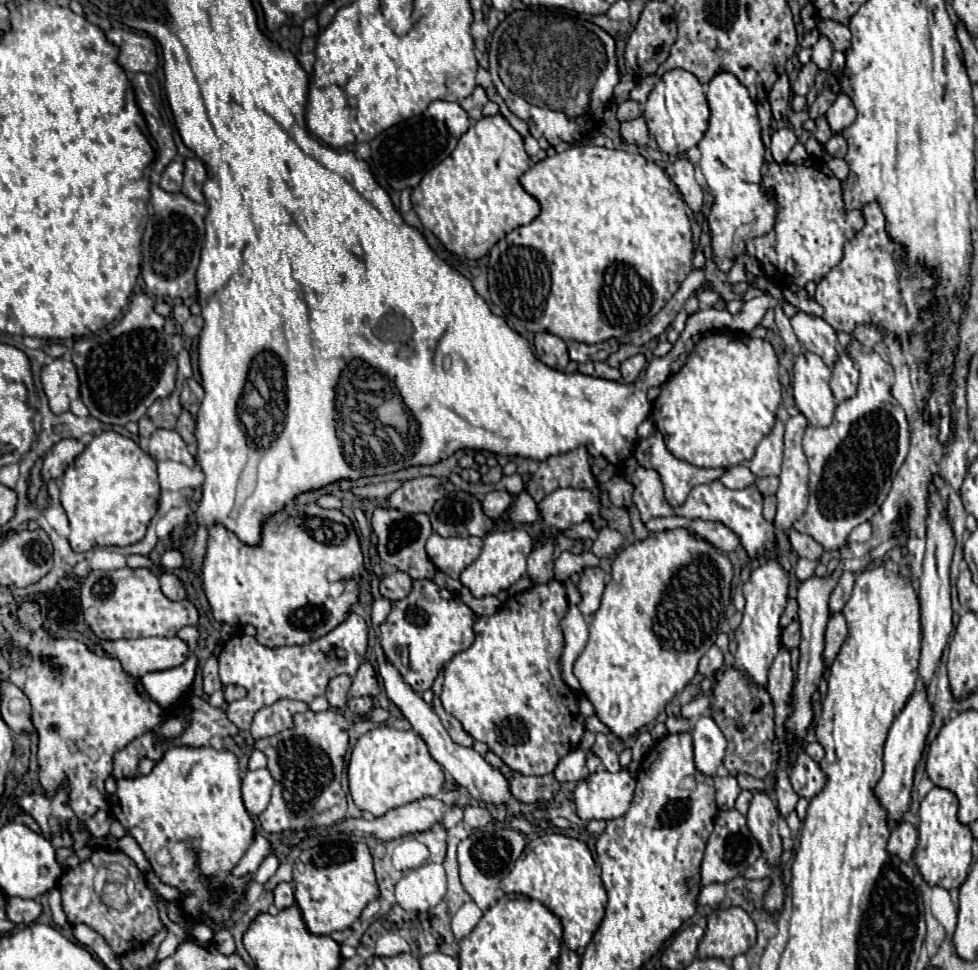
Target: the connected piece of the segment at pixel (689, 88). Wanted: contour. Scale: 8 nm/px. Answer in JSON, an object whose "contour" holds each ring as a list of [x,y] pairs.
{"contour":[[[680,68],[666,72],[656,82],[644,110],[644,120],[650,128],[650,134],[656,138],[658,148],[670,156],[680,156],[688,148],[696,146],[708,128],[708,118],[710,110],[704,96],[704,86],[692,72]]]}

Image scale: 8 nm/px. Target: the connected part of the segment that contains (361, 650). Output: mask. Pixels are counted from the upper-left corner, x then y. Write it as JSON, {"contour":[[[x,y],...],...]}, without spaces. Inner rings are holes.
{"contour":[[[350,614],[338,628],[330,634],[312,640],[306,646],[282,646],[276,650],[264,648],[256,642],[254,636],[236,634],[228,642],[224,642],[222,652],[218,656],[220,664],[220,680],[222,684],[238,684],[248,690],[248,696],[228,704],[226,716],[240,730],[248,730],[254,714],[270,706],[282,698],[302,700],[310,704],[316,696],[324,696],[328,682],[334,676],[348,674],[354,676],[358,666],[364,662],[364,654],[368,648],[368,626],[366,620],[358,614]]]}

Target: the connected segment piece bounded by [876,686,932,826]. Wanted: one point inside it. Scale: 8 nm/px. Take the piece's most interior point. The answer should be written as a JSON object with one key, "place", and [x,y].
{"place":[906,739]}

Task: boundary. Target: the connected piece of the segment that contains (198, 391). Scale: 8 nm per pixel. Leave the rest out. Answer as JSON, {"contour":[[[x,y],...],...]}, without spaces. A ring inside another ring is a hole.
{"contour":[[[194,378],[184,380],[182,392],[180,392],[180,404],[182,404],[182,408],[186,408],[192,416],[196,416],[198,406],[200,406],[200,402],[202,402],[202,396],[204,396],[204,390],[202,390],[202,386],[200,386]]]}

